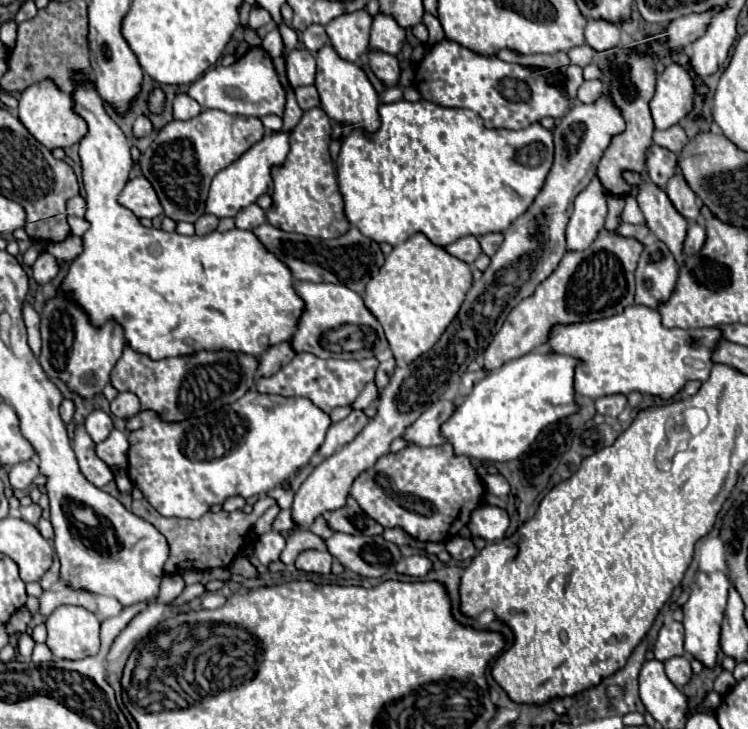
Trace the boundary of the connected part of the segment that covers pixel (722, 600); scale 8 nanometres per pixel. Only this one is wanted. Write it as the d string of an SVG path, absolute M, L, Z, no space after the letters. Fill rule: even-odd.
M698 572L696 576L698 586L690 592L688 602L682 606L684 612L684 628L686 628L686 640L684 640L684 650L692 654L698 662L702 662L706 668L716 668L716 658L720 650L720 624L724 616L724 606L728 600L728 586L730 580L722 572Z

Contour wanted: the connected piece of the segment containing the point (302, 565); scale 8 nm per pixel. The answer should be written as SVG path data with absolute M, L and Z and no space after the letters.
M304 550L296 558L296 568L304 572L318 572L318 574L328 574L332 564L330 552L320 552L320 550Z

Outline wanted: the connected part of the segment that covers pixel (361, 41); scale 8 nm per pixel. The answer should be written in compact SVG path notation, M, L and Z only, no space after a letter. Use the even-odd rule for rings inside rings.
M356 10L328 22L326 32L336 52L344 60L356 62L362 54L368 52L370 24L372 24L372 16L368 14L368 10Z

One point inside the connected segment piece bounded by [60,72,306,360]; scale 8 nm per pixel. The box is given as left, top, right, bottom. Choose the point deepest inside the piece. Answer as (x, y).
(173, 294)

